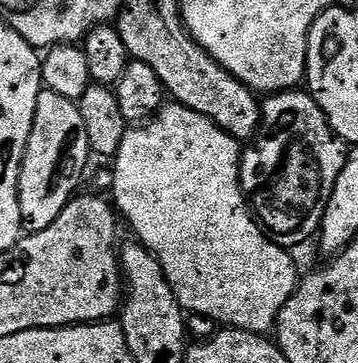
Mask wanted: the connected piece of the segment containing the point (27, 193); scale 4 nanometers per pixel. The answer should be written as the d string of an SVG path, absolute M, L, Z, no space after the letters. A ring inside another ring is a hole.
M41 89L38 104L34 108L34 124L30 128L26 152L20 165L20 225L24 234L42 232L50 228L54 220L58 220L62 208L66 208L68 201L81 189L80 181L84 178L88 158L90 159L90 151L86 140L86 123L82 121L79 105L66 96L58 96L58 92Z

